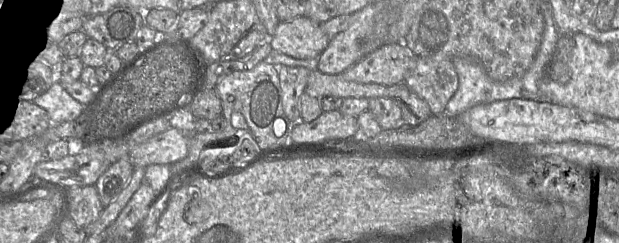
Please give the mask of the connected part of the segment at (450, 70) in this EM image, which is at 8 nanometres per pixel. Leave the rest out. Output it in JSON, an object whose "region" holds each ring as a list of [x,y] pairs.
{"region":[[[445,56],[417,57],[415,68],[404,82],[428,103],[432,115],[445,114],[446,105],[459,85],[454,63]]]}

